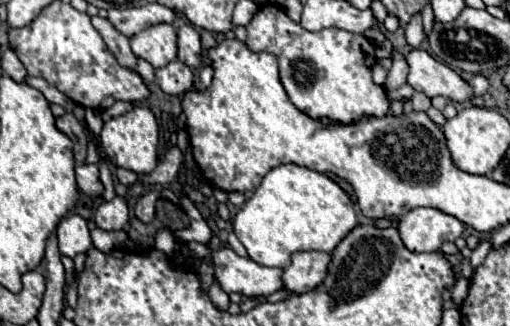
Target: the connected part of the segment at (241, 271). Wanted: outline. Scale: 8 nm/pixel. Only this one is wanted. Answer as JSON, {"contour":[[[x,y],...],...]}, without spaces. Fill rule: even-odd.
{"contour":[[[195,241],[188,243],[188,247],[197,258],[210,256],[213,259],[215,277],[227,293],[237,291],[245,297],[257,297],[271,295],[283,287],[283,269],[279,267],[259,265],[249,257],[239,257],[229,247],[221,247],[219,251],[211,252],[206,245]]]}

